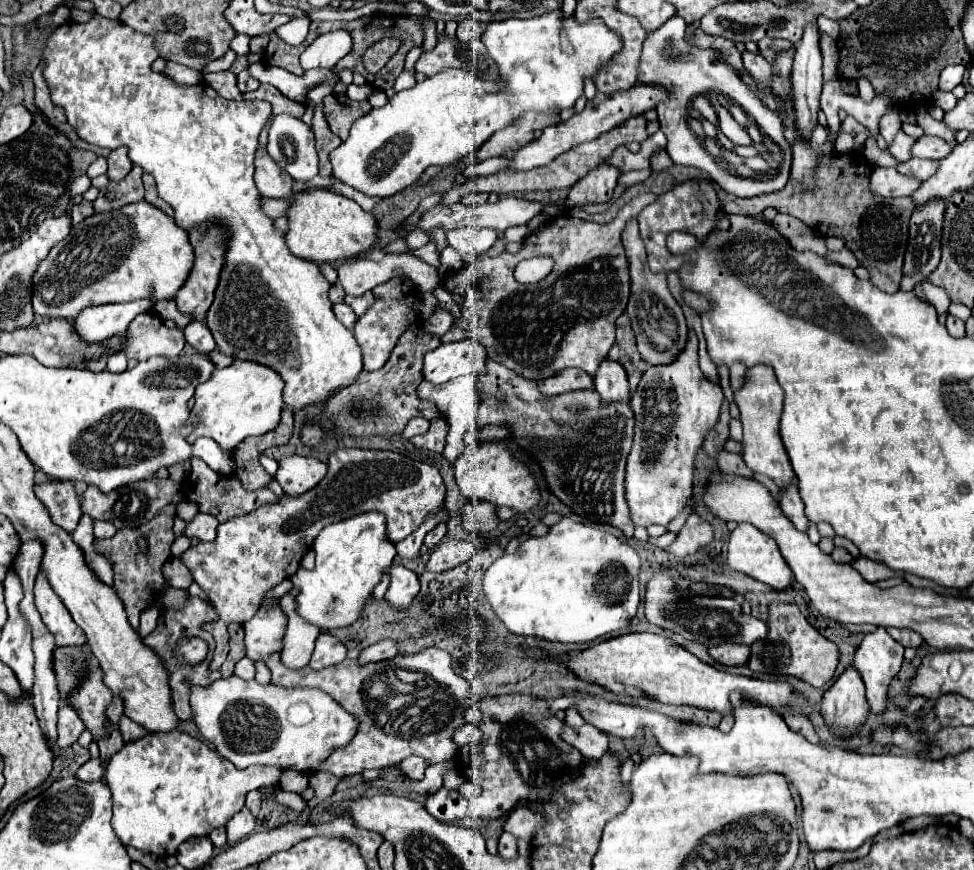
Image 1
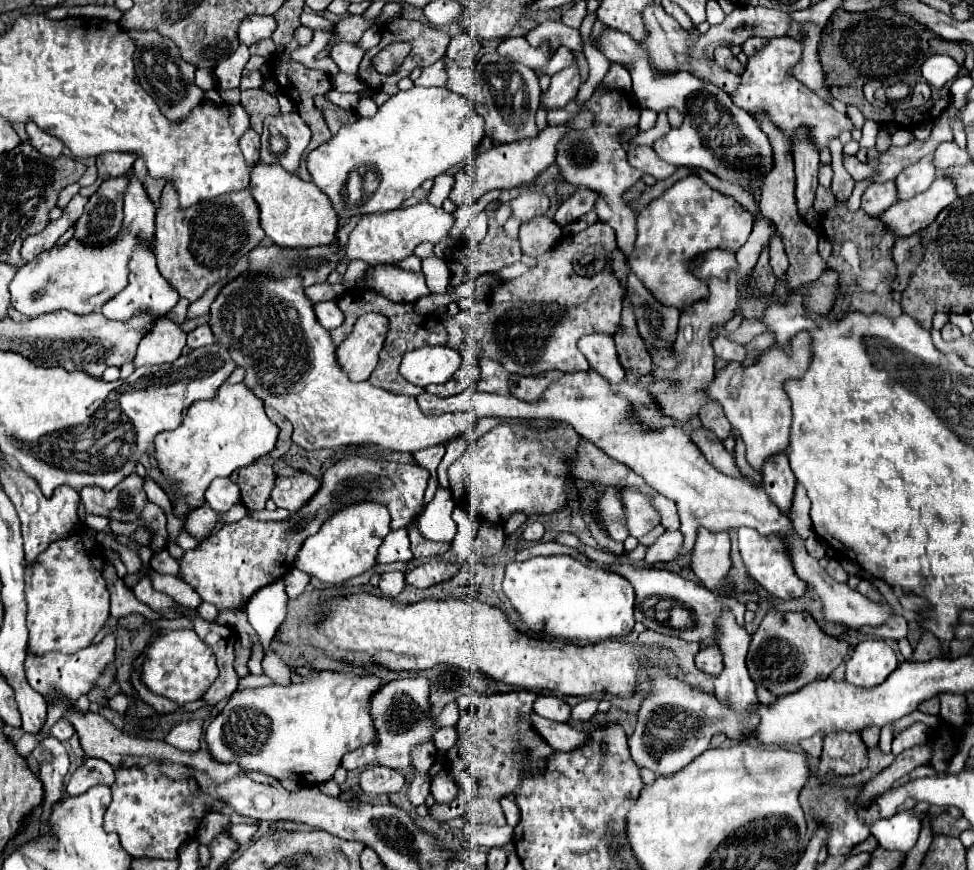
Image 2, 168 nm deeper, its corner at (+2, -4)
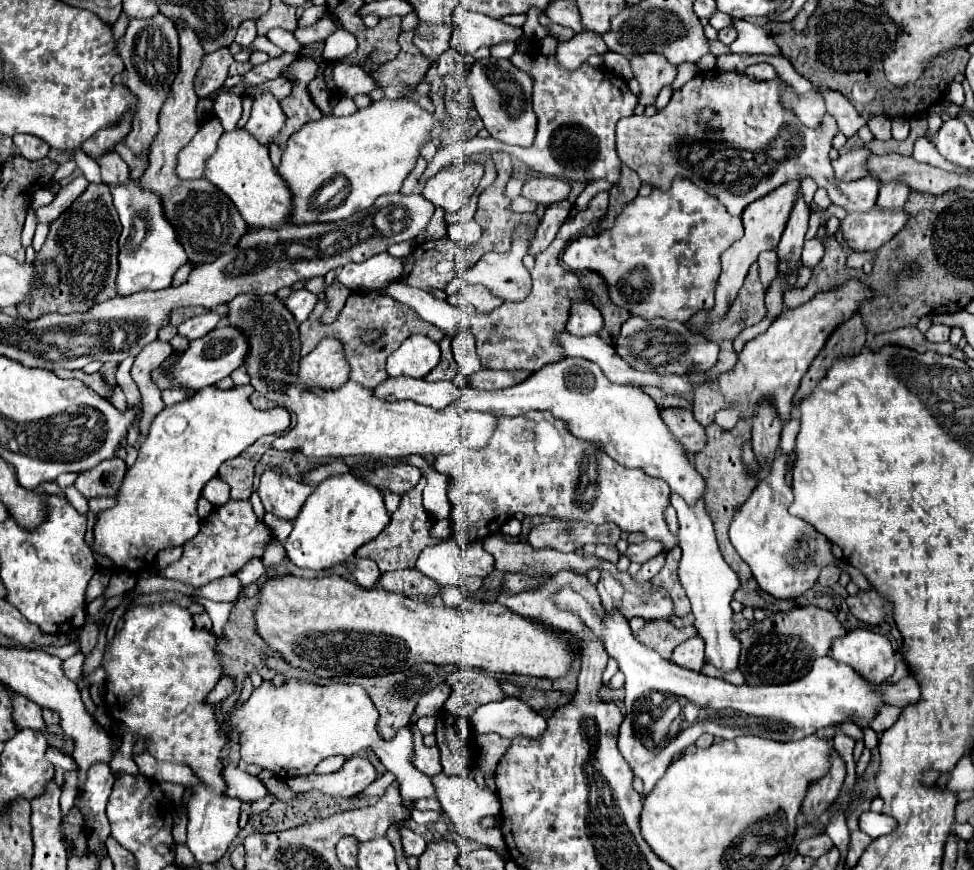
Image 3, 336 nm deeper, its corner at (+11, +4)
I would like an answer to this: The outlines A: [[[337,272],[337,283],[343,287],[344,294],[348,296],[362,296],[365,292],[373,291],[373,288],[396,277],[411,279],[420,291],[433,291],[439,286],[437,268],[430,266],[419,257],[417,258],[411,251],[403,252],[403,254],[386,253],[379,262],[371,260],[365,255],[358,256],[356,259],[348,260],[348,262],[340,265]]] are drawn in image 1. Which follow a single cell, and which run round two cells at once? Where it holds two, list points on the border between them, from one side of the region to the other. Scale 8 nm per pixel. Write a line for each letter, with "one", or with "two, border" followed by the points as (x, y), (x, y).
A: one

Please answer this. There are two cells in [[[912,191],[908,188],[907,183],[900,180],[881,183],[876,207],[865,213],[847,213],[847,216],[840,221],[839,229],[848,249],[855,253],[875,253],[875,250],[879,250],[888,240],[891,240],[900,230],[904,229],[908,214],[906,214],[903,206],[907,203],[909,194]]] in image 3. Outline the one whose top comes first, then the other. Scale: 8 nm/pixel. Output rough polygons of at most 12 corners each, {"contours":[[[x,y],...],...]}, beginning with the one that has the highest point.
{"contours":[[[900,180],[881,183],[876,207],[903,209],[912,191]],[[905,209],[847,213],[849,250],[875,253],[904,229]]]}

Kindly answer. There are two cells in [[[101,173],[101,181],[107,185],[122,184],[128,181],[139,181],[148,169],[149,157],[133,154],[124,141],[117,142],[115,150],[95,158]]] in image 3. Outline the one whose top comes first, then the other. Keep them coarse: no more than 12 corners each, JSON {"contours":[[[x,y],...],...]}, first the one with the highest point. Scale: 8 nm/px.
{"contours":[[[124,141],[115,152],[126,161],[131,181],[139,181],[148,169],[149,157],[133,154]],[[111,150],[95,158],[107,185],[131,181],[123,158]]]}

